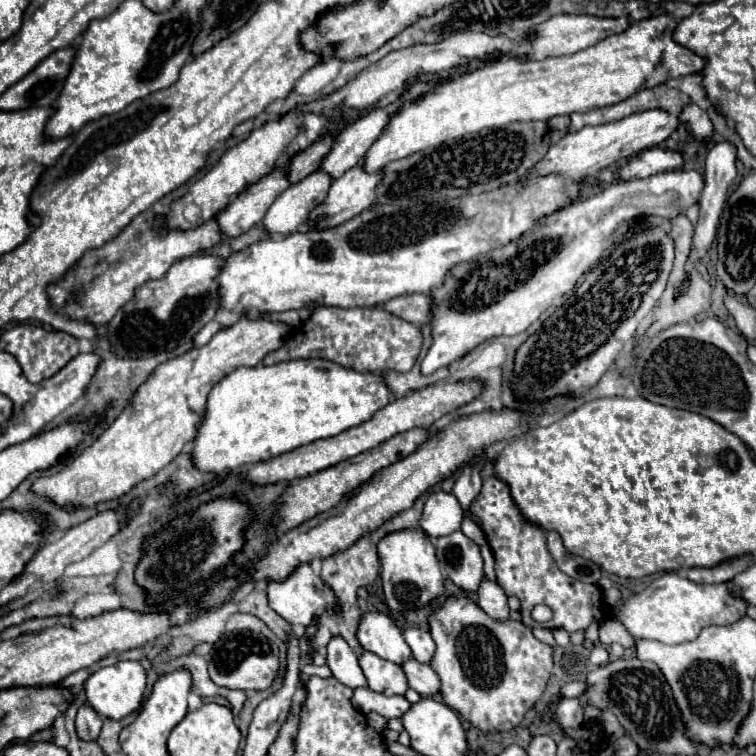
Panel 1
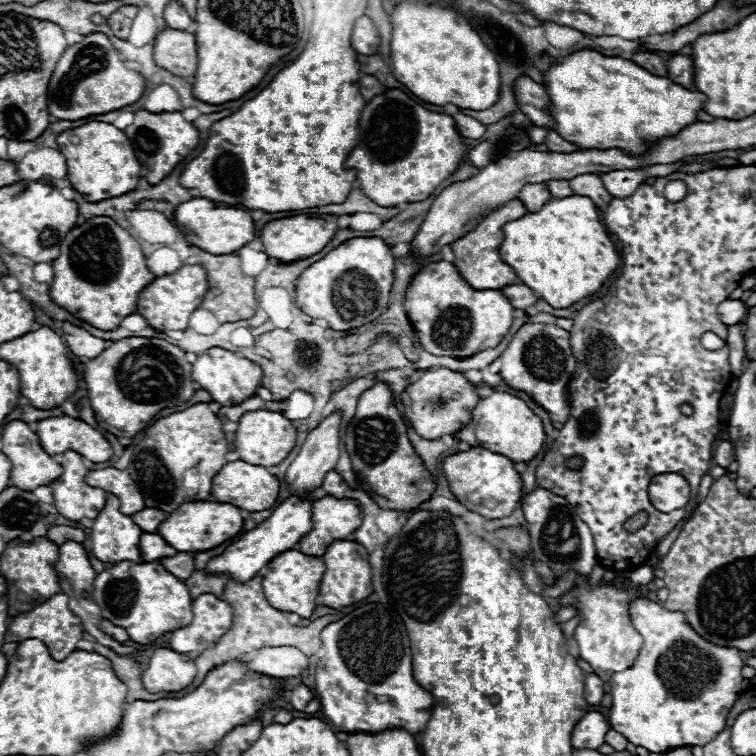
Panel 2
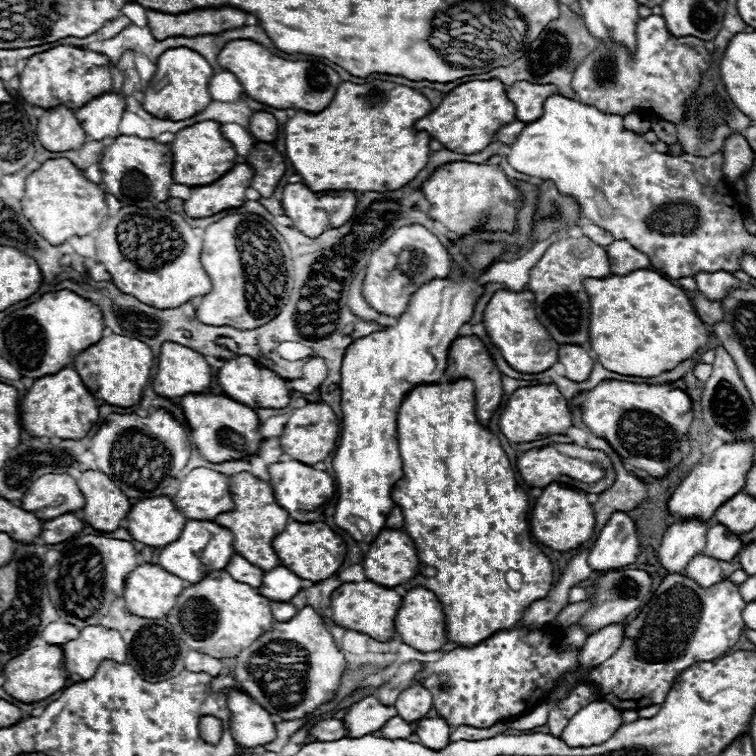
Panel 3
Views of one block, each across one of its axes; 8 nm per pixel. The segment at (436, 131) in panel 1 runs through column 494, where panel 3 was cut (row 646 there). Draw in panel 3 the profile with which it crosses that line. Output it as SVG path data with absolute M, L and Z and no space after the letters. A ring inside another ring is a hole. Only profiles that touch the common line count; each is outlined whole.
M86 626L76 640L60 646L64 652L64 668L88 680L94 676L102 660L114 660L124 664L128 646L120 632L104 626Z

